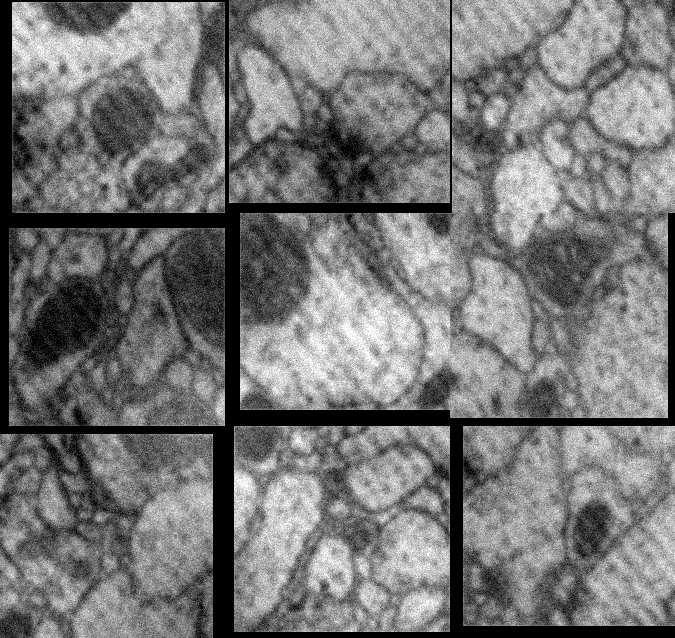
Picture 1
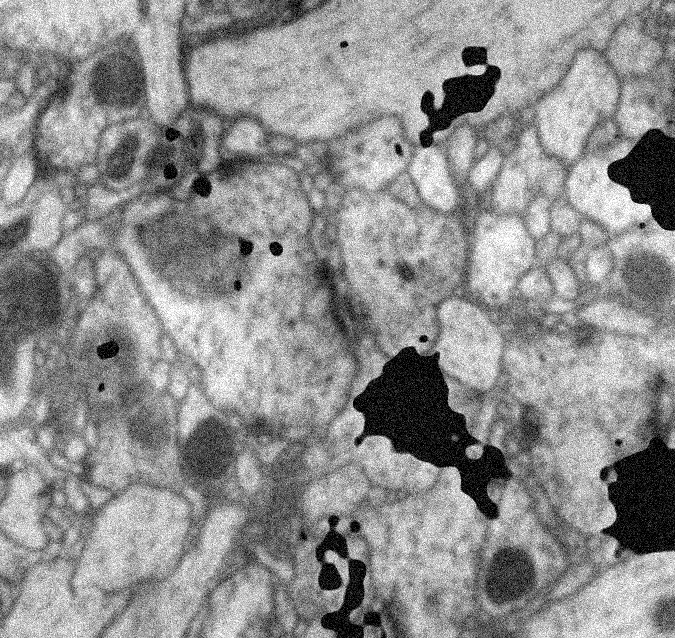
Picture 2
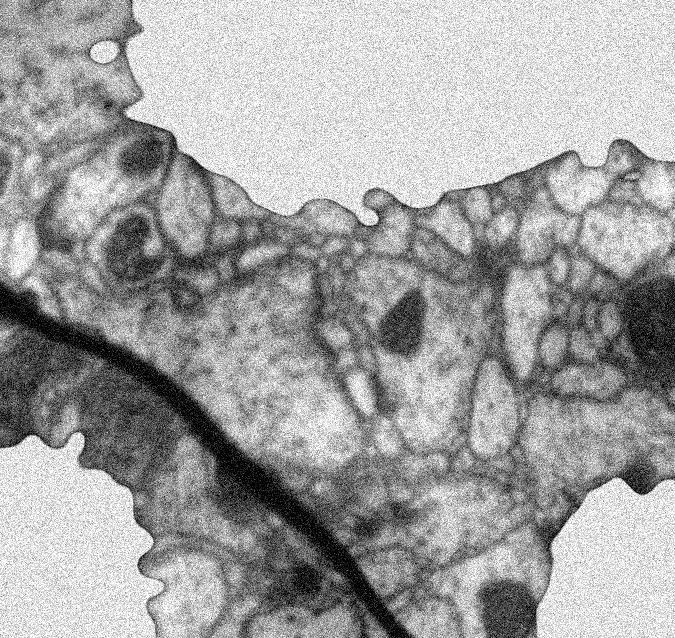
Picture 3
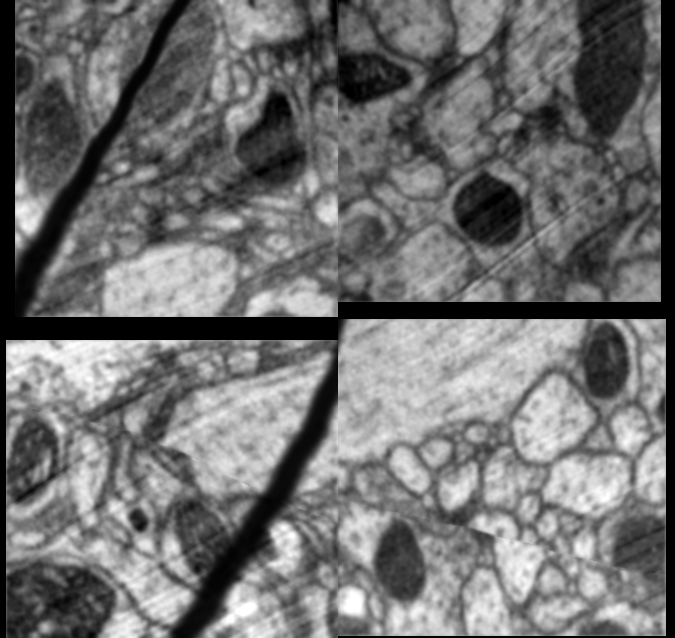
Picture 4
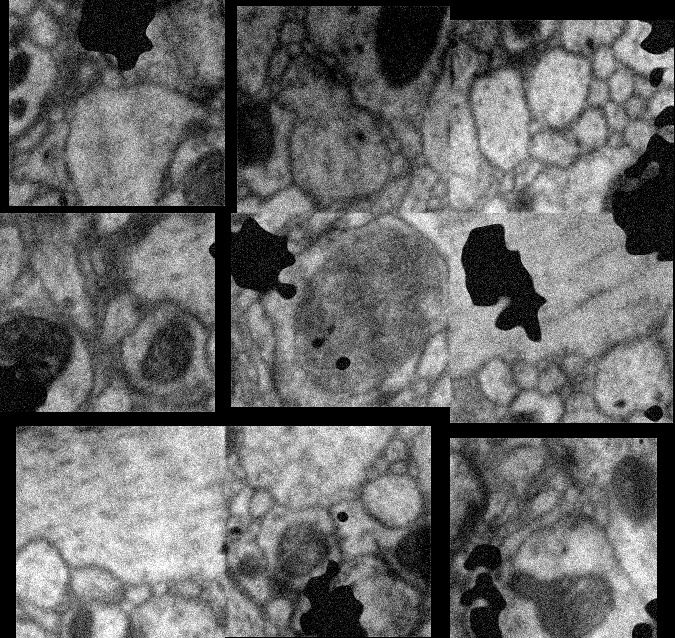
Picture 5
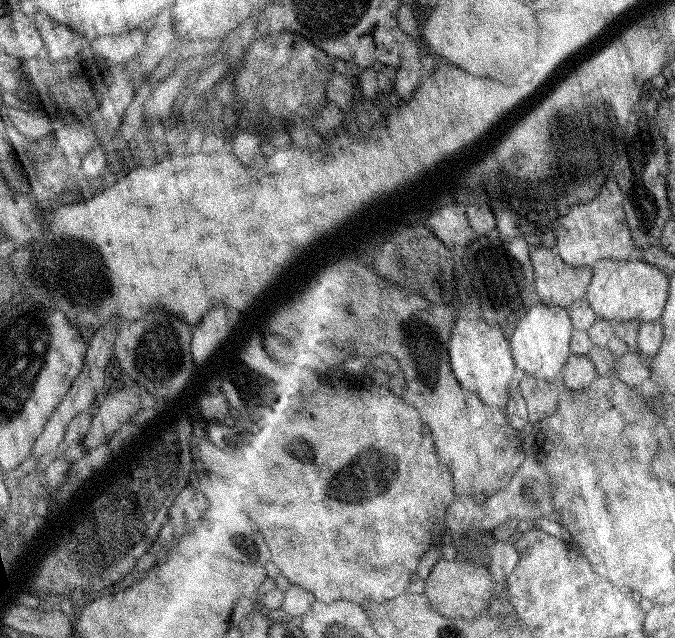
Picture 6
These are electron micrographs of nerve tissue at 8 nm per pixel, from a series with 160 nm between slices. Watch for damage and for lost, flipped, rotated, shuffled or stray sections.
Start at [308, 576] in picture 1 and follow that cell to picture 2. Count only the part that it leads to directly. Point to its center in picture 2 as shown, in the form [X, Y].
[234, 637]

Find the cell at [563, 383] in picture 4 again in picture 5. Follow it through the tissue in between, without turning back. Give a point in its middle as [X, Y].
[634, 378]

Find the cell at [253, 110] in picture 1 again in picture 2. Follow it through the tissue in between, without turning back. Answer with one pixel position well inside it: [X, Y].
[247, 140]

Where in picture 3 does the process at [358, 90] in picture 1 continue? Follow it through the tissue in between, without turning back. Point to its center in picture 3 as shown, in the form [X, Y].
[394, 227]

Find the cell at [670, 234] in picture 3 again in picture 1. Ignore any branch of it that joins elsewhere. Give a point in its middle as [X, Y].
[638, 110]

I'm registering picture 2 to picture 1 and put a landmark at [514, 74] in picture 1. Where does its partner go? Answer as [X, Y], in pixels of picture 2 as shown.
[512, 102]

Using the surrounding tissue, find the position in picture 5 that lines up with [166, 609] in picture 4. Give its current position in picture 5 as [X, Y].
[113, 369]

